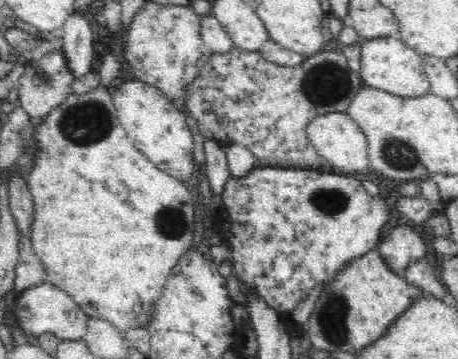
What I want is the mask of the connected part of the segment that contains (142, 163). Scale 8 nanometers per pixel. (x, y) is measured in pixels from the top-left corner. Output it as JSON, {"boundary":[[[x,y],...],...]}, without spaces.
{"boundary":[[[102,84],[91,92],[68,94],[58,108],[36,121],[32,137],[40,142],[32,158],[34,168],[30,166],[26,174],[36,206],[32,249],[46,266],[50,282],[70,295],[88,316],[102,318],[122,333],[148,325],[154,304],[182,254],[202,242],[194,233],[196,206],[190,190],[138,152],[118,119],[112,95]]]}

